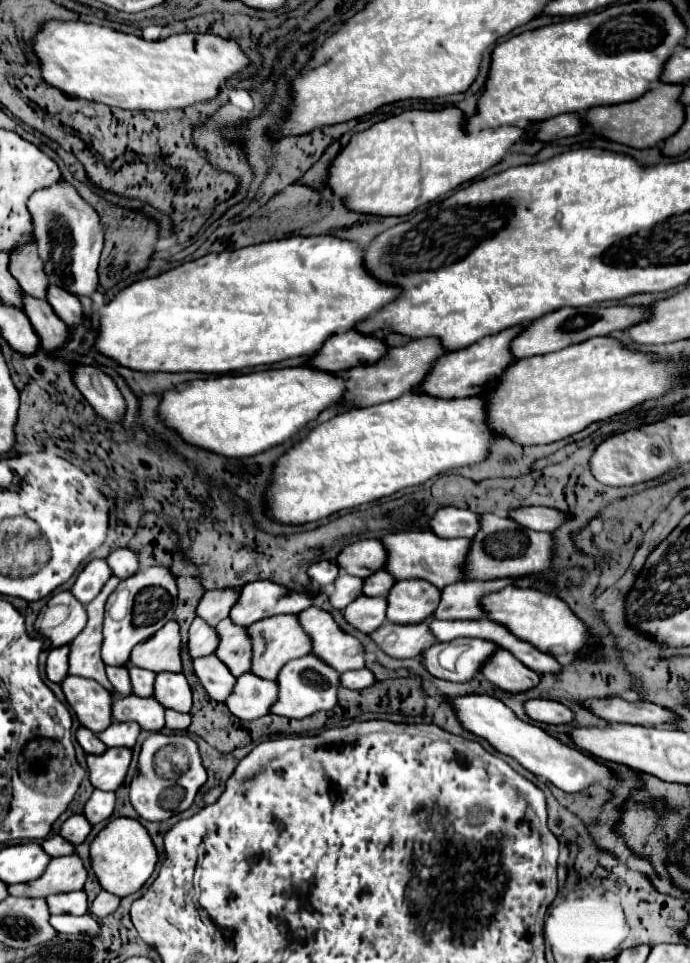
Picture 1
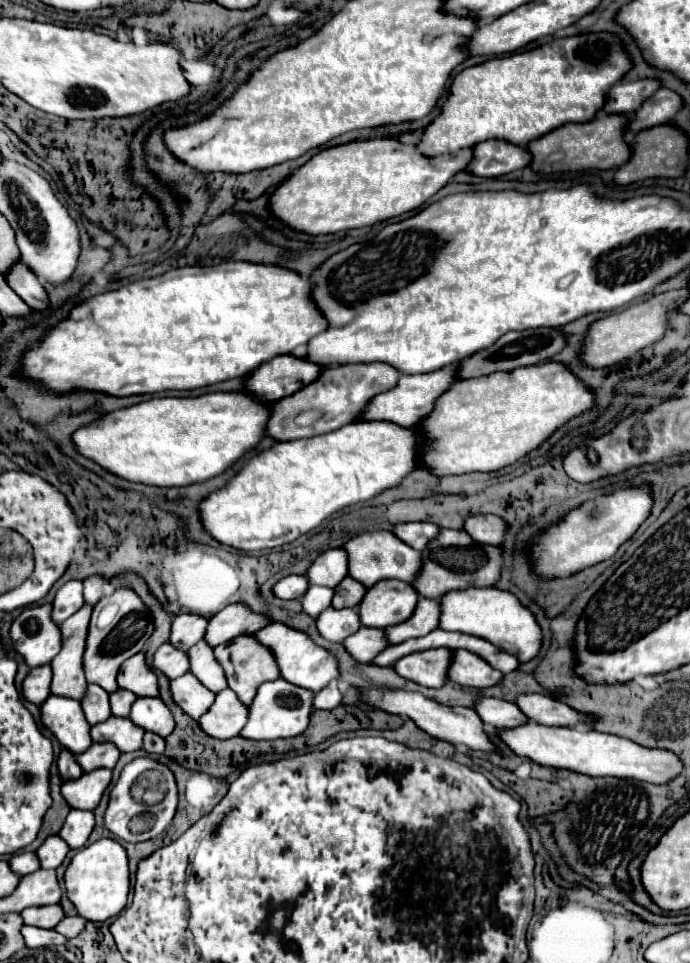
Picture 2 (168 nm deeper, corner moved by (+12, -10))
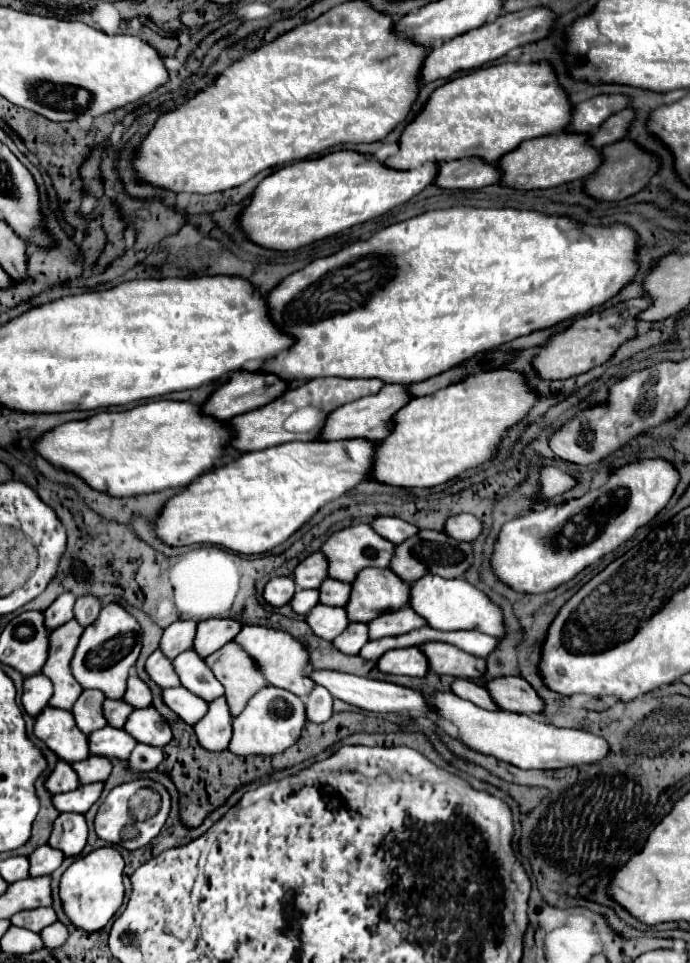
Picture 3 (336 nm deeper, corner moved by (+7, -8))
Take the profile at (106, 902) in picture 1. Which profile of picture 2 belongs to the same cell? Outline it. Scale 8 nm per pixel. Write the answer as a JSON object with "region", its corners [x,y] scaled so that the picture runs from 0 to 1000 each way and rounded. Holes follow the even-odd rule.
{"region":[[[107,950],[107,952],[96,952],[96,954],[90,954],[78,965],[81,965],[84,969],[96,971],[99,975],[104,975],[104,973],[110,973],[110,971],[125,963],[125,958],[128,958],[128,954],[116,952],[116,950]]]}

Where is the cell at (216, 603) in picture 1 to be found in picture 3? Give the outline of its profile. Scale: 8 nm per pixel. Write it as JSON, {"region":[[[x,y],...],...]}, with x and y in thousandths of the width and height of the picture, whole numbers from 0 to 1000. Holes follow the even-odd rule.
{"region":[[[257,645],[245,649],[230,666],[230,674],[242,684],[257,682],[259,678],[277,674],[280,659],[283,659],[286,647],[283,645]]]}

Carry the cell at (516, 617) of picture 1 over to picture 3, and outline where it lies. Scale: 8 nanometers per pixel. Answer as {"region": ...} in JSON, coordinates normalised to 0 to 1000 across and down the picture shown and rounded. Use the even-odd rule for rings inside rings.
{"region":[[[616,597],[599,603],[593,614],[593,630],[619,645],[622,651],[636,655],[665,655],[665,653],[691,653],[717,664],[729,664],[729,641],[726,632],[709,624],[706,618],[691,614],[674,601],[642,601],[633,597]]]}

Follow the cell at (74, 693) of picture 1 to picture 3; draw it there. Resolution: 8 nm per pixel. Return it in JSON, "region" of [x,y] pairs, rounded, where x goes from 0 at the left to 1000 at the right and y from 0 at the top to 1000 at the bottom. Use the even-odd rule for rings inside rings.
{"region":[[[65,734],[51,747],[51,765],[59,767],[88,790],[112,792],[129,786],[126,765],[112,757],[100,738]]]}

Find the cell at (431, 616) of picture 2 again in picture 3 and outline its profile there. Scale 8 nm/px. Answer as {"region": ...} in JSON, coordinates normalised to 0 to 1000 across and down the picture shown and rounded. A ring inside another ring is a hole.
{"region":[[[596,630],[572,632],[570,637],[552,637],[552,641],[543,641],[543,645],[535,645],[535,664],[552,664],[552,661],[572,661],[581,657],[593,657],[599,653],[607,653],[619,649],[616,643],[610,643]]]}

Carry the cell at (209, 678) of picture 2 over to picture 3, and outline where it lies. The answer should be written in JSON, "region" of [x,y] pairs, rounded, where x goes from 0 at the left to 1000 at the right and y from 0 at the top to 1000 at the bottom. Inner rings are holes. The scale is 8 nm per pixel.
{"region":[[[280,674],[259,678],[251,684],[251,695],[257,697],[257,703],[268,715],[274,715],[280,722],[297,726],[306,730],[309,726],[320,724],[326,720],[323,711],[309,703],[303,693]]]}

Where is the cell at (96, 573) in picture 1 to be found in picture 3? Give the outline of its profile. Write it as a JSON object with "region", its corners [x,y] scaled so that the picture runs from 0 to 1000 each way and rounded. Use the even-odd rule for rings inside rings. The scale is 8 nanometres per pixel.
{"region":[[[91,616],[88,620],[83,620],[65,634],[65,651],[68,655],[77,655],[88,649],[94,649],[97,645],[106,643],[106,628],[109,628],[109,618],[106,616]]]}

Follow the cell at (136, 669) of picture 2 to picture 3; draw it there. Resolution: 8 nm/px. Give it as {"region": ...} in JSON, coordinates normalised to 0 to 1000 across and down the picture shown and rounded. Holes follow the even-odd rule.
{"region":[[[199,701],[184,705],[184,720],[178,722],[178,726],[193,734],[193,736],[210,736],[219,734],[219,718],[213,713],[213,709],[207,709]]]}

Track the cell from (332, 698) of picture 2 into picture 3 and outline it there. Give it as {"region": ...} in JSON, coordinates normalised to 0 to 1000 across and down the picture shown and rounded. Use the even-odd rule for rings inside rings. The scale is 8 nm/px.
{"region":[[[457,713],[442,726],[442,742],[451,751],[471,751],[483,742],[483,724],[471,713]]]}

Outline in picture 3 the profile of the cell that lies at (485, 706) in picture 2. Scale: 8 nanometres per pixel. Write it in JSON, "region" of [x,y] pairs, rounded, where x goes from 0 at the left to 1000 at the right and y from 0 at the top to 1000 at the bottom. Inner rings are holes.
{"region":[[[659,705],[654,709],[654,718],[668,724],[668,726],[677,726],[683,730],[688,730],[691,734],[700,734],[700,736],[720,736],[720,732],[712,728],[709,720],[703,718],[703,713],[686,709],[686,707],[674,707],[674,705]]]}

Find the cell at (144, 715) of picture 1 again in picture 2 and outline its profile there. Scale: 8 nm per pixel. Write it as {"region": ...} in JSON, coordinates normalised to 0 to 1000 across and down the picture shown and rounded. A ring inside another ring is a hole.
{"region":[[[162,742],[151,751],[136,753],[130,763],[133,763],[133,769],[162,769],[177,782],[183,782],[183,780],[197,780],[206,776],[209,757],[197,755],[197,751],[191,751],[186,745],[168,747]]]}

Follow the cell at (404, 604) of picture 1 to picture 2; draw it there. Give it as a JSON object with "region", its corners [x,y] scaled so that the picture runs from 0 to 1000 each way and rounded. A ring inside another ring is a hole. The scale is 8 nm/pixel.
{"region":[[[559,601],[533,612],[533,618],[522,626],[519,639],[525,649],[559,653],[580,649],[600,639],[609,618],[594,605]]]}

